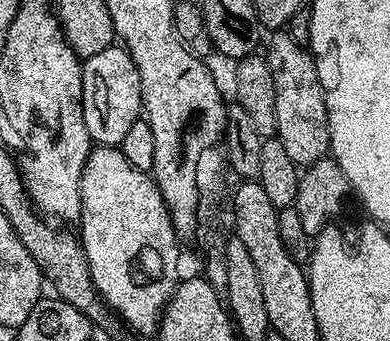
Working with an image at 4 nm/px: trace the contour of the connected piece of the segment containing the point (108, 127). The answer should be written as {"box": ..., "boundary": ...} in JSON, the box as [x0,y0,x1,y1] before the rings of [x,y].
{"box":[81,46,142,146],"boundary":[[[123,46],[99,50],[99,54],[84,57],[81,66],[83,78],[83,122],[87,122],[87,134],[97,146],[119,146],[128,128],[142,119],[141,83],[139,70],[131,54]]]}

